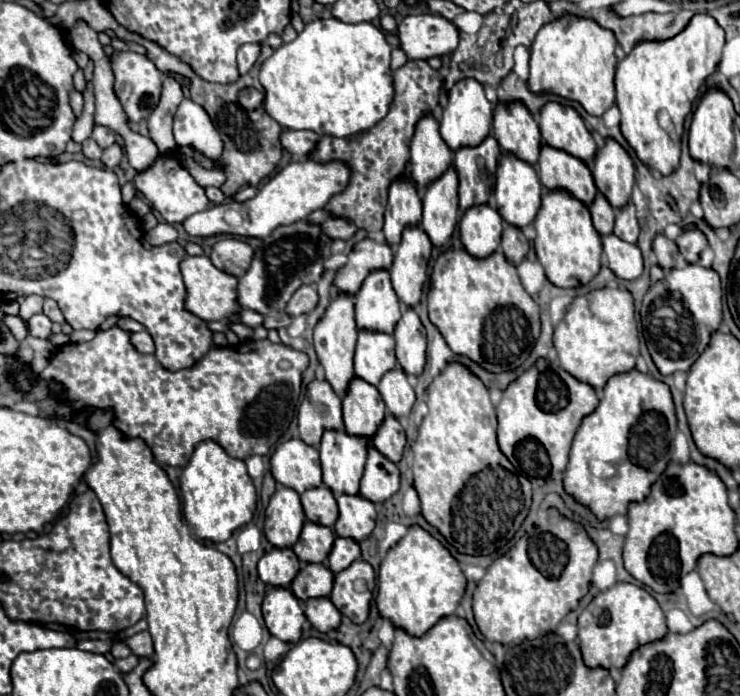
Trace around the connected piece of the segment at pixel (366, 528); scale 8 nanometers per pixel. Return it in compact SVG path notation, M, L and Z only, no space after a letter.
M338 495L340 517L334 525L336 537L348 537L356 543L370 537L376 523L376 507L372 501L366 501L360 495Z

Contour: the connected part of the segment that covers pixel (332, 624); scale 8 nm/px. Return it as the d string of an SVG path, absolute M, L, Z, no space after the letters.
M320 597L320 599L310 599L304 603L306 607L306 617L312 623L314 629L318 629L320 633L328 633L332 629L340 627L340 619L342 615L338 613L338 609L334 609L332 601L328 597Z

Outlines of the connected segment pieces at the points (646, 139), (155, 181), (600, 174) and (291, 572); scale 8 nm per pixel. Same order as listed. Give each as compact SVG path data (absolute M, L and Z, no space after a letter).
M694 15L684 33L674 39L636 45L616 67L616 105L622 113L620 129L624 139L636 151L638 159L660 175L668 177L678 169L680 145L658 127L658 111L668 111L676 131L682 131L686 115L692 111L694 99L704 89L706 79L716 71L722 59L724 31L710 15Z
M176 153L160 155L158 161L150 169L146 169L144 173L136 173L134 183L136 183L136 189L148 201L148 205L154 211L158 211L168 223L182 223L186 217L190 217L194 213L200 213L200 211L204 211L204 209L210 207L210 201L204 195L204 189L182 167L182 163L180 163L180 159L178 159Z
M606 139L604 149L596 153L592 177L598 191L614 209L622 209L630 203L632 187L636 181L634 163L614 139Z
M272 549L258 561L258 575L266 585L288 589L298 575L300 561L292 549Z

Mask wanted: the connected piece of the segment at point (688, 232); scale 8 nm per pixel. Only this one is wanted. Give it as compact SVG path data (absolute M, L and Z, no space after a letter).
M686 227L682 231L682 235L676 239L676 245L678 245L678 249L680 249L680 253L682 253L682 257L684 257L686 263L698 263L700 253L706 249L708 241L694 227Z

